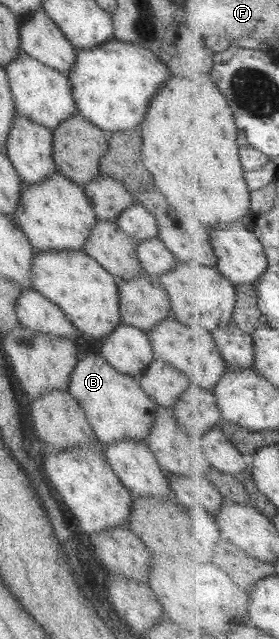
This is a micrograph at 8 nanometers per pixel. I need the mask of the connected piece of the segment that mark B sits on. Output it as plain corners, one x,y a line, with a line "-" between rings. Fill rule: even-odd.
87,354
77,360
67,382
67,392
83,409
93,434
102,444
119,440
143,441
151,422
155,420
158,404
141,390
137,379
111,368
99,354

